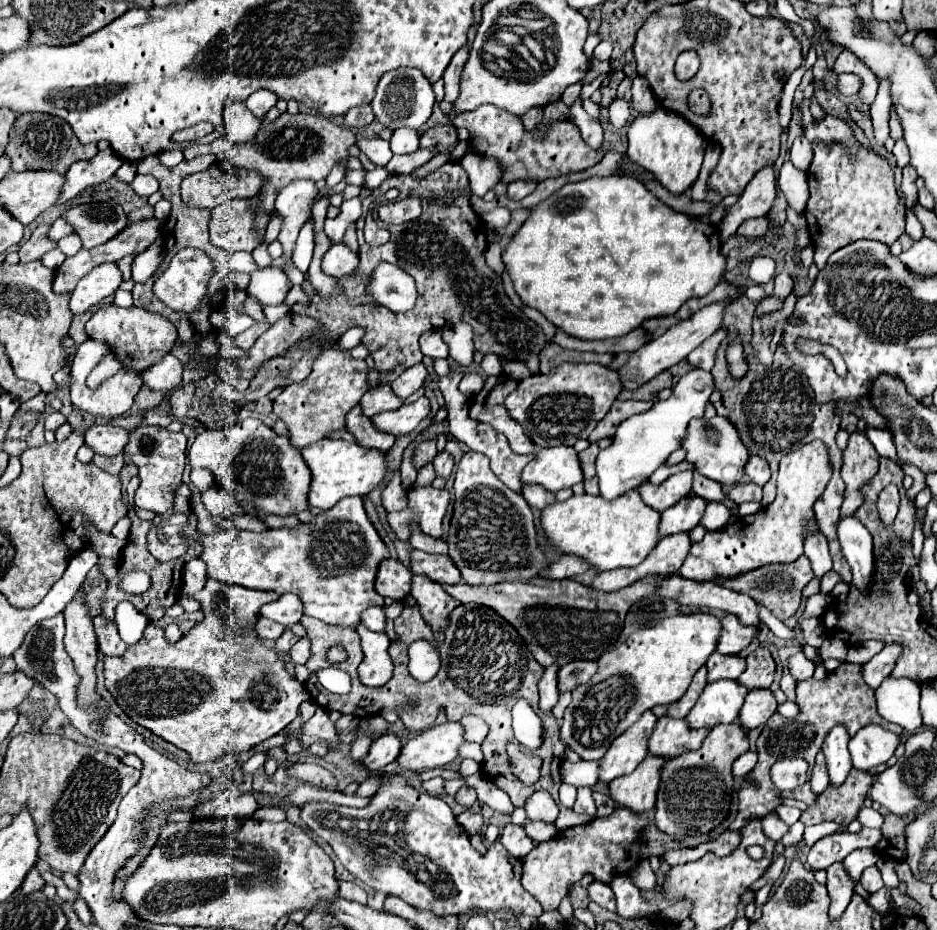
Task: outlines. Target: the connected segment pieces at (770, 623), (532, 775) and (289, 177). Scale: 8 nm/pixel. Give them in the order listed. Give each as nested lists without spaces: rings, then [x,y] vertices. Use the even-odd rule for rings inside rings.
[[[758,604],[758,610],[760,610],[760,620],[772,630],[772,634],[774,634],[776,638],[782,638],[782,640],[798,640],[796,634],[794,634],[794,630],[788,628],[782,620],[778,620],[768,608],[764,608],[764,606]]]
[[[508,742],[506,746],[506,752],[508,752],[508,762],[512,764],[512,774],[514,778],[518,778],[524,786],[532,786],[534,782],[538,782],[540,778],[540,766],[542,766],[542,760],[534,754],[526,754],[518,748],[518,744],[512,744]]]
[[[280,114],[280,118],[276,118],[274,122],[262,120],[260,130],[256,134],[254,144],[252,142],[232,142],[232,138],[228,138],[228,134],[220,136],[220,144],[208,144],[202,148],[202,152],[184,152],[186,160],[192,160],[200,154],[214,154],[218,160],[232,160],[236,166],[244,166],[244,168],[254,168],[260,174],[264,174],[264,190],[258,196],[260,206],[272,214],[272,202],[276,198],[276,194],[282,190],[282,186],[288,186],[288,182],[300,180],[300,178],[308,178],[308,180],[324,180],[326,174],[332,170],[334,164],[342,162],[346,164],[348,160],[348,148],[356,144],[356,136],[350,128],[346,126],[338,126],[334,124],[330,118],[320,116],[320,114]]]

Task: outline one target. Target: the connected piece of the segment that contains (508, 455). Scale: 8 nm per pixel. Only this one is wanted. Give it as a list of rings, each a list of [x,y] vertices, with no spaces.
[[[450,368],[450,374],[448,376],[440,376],[438,378],[438,388],[444,396],[444,402],[446,402],[446,408],[448,408],[448,422],[450,422],[450,434],[460,440],[462,444],[466,444],[470,450],[474,452],[482,452],[490,458],[490,468],[492,472],[514,492],[520,492],[522,486],[520,486],[520,472],[524,467],[534,458],[534,454],[512,454],[512,450],[508,450],[508,440],[504,438],[504,434],[496,432],[492,426],[488,424],[480,424],[480,422],[472,422],[468,418],[468,414],[464,412],[464,402],[466,402],[466,396],[458,390],[458,384],[462,380],[464,372],[462,370],[456,370],[456,368]]]

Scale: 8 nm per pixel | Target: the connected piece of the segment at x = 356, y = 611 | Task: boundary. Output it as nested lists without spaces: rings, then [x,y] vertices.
[[[352,496],[340,500],[334,508],[320,512],[314,516],[312,522],[300,524],[296,528],[268,528],[264,532],[250,532],[250,530],[218,530],[214,534],[198,534],[198,544],[202,546],[200,558],[206,562],[206,574],[208,578],[220,580],[224,584],[234,584],[234,586],[244,586],[252,590],[264,590],[264,592],[276,592],[278,596],[292,592],[308,592],[302,594],[304,610],[306,614],[326,622],[326,624],[338,624],[338,626],[358,626],[360,624],[360,614],[370,608],[370,606],[382,606],[384,600],[374,588],[376,572],[380,562],[390,558],[388,548],[380,540],[378,532],[370,524],[362,498]]]

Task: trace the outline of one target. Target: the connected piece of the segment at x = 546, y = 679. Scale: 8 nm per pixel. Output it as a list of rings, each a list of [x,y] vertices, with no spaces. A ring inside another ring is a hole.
[[[552,664],[544,670],[544,676],[540,678],[540,710],[550,712],[552,706],[558,702],[558,666]]]

